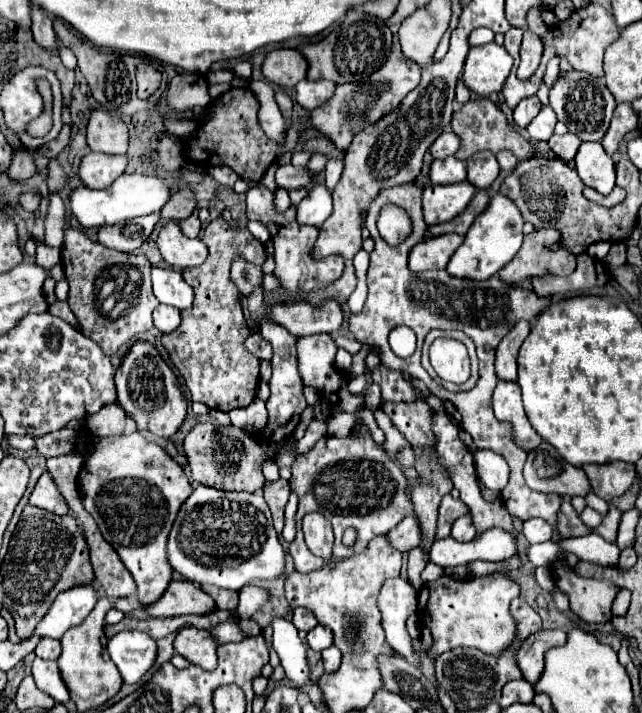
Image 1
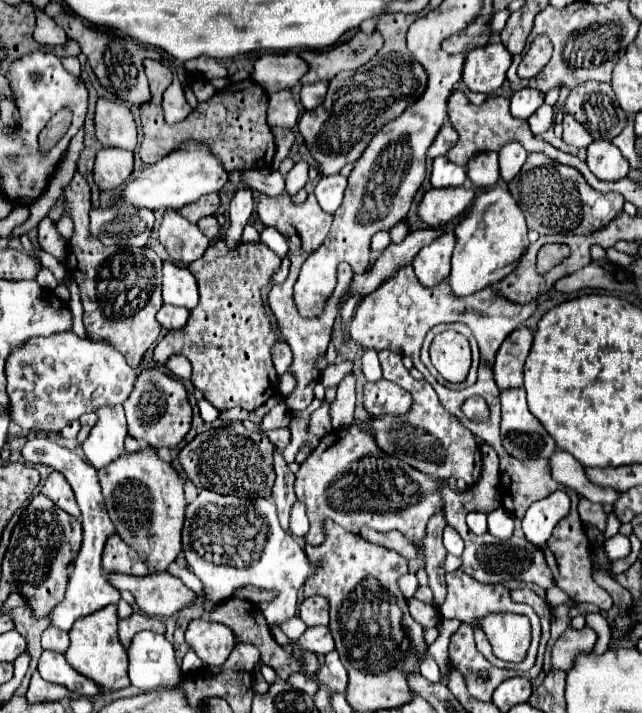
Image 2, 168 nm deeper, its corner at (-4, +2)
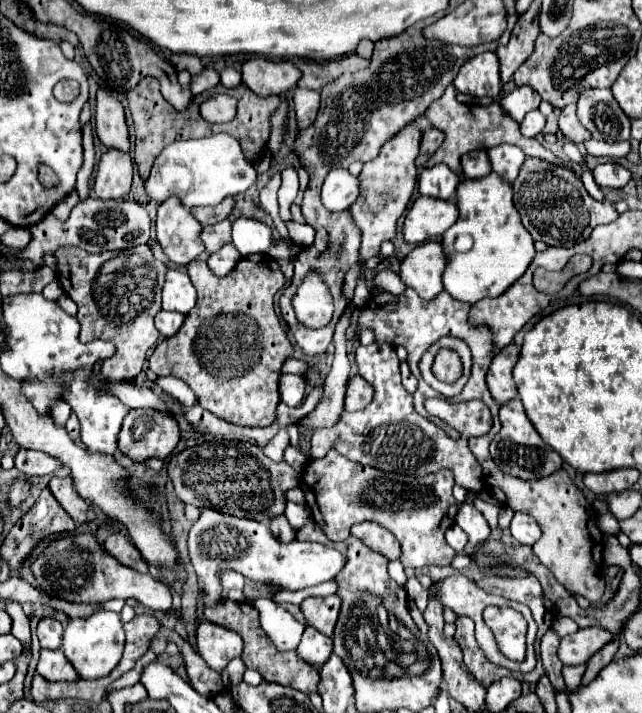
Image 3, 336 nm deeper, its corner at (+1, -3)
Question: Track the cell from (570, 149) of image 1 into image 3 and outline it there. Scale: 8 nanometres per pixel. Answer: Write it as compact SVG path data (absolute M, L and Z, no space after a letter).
M566 105L560 113L560 119L558 119L558 125L560 125L560 131L564 133L566 139L574 141L574 143L584 143L588 141L592 135L586 127L582 127L582 123L578 121L576 117L576 105Z

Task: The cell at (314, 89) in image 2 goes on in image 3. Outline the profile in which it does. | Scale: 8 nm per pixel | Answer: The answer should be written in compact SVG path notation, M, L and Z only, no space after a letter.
M296 87L296 91L294 91L294 111L296 111L296 123L298 123L300 131L308 129L316 121L318 107L320 107L320 93Z

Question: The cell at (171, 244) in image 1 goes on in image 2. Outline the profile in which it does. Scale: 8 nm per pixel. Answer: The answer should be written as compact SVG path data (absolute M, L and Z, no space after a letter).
M175 210L165 212L159 228L159 242L165 246L173 262L185 266L199 260L209 246L209 240L201 234L197 224L191 224Z

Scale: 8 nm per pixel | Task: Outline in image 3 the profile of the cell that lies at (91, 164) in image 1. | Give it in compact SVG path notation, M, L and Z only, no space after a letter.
M110 149L102 155L102 161L94 179L94 193L100 199L122 199L132 187L132 157L124 151Z

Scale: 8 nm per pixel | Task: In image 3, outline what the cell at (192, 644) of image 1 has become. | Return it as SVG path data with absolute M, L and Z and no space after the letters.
M202 621L198 625L198 651L214 671L220 673L234 657L240 657L242 649L242 637L236 631L212 621Z

